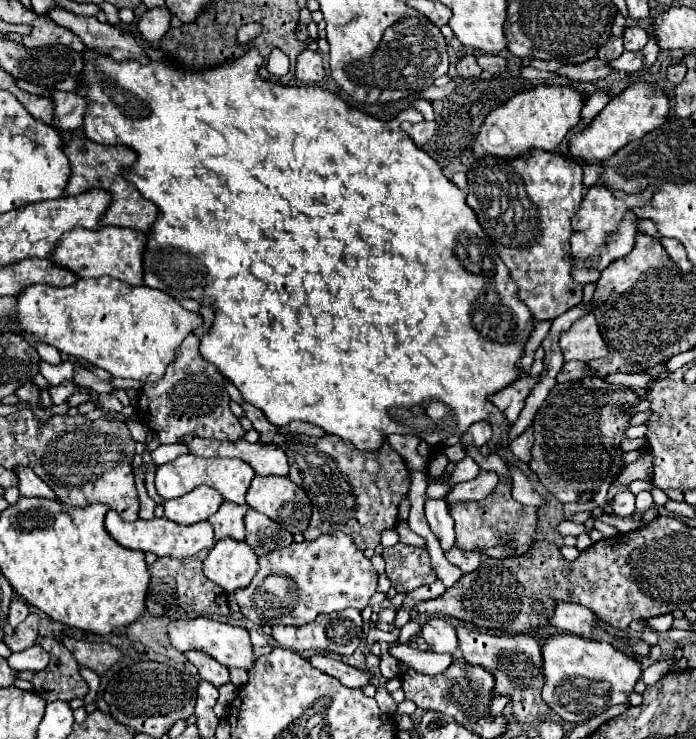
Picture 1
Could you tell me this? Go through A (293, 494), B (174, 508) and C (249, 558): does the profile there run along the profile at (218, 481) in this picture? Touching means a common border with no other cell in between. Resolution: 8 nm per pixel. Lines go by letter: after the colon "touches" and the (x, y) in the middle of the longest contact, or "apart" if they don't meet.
A: touches (248, 487)
B: touches (196, 487)
C: apart

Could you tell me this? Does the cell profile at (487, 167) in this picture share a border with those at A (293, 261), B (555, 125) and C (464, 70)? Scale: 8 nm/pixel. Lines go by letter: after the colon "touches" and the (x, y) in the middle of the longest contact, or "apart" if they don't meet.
A: touches (523, 301)
B: touches (515, 157)
C: apart

